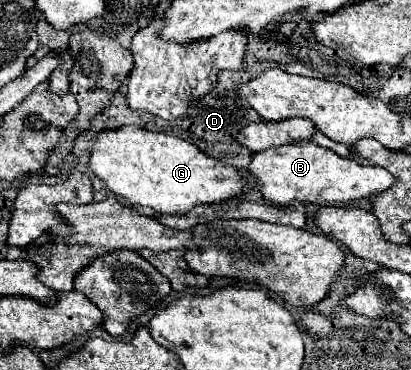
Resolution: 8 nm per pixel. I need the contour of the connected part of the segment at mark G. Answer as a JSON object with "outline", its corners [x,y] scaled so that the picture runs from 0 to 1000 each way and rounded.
{"outline":[[[304,338],[294,349],[246,354],[226,381],[217,451],[241,484],[251,484],[265,500],[265,511],[280,527],[309,532],[324,554],[363,559],[392,581],[450,581],[479,554],[547,549],[547,543],[586,532],[601,505],[601,484],[567,446],[552,446],[533,430],[499,419],[484,397],[474,397],[470,386],[455,386],[440,370],[353,354],[333,338]]]}

